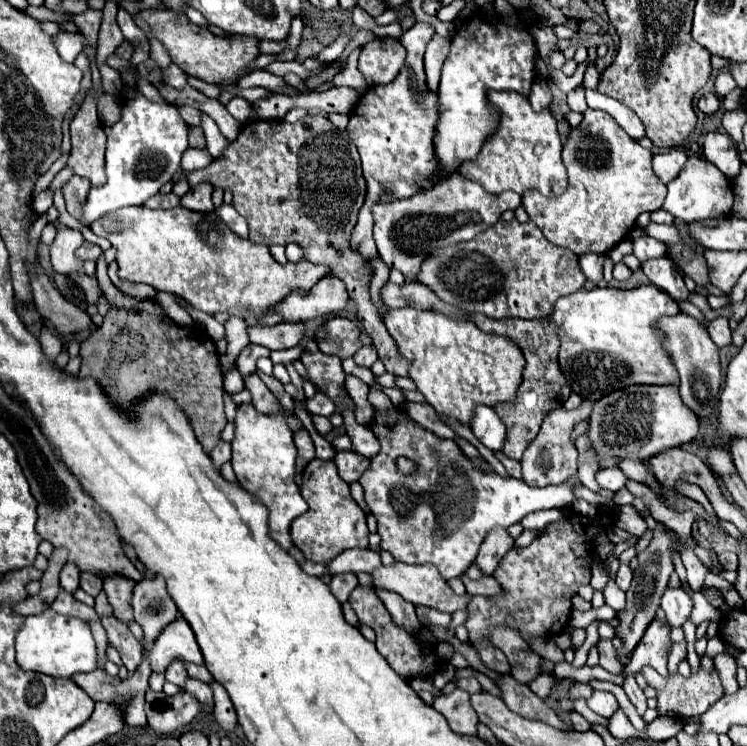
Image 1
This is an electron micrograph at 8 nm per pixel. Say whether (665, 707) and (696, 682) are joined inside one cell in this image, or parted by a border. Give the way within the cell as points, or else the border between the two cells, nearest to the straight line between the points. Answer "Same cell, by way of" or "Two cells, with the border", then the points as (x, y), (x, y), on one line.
Same cell, by way of (683, 703)

